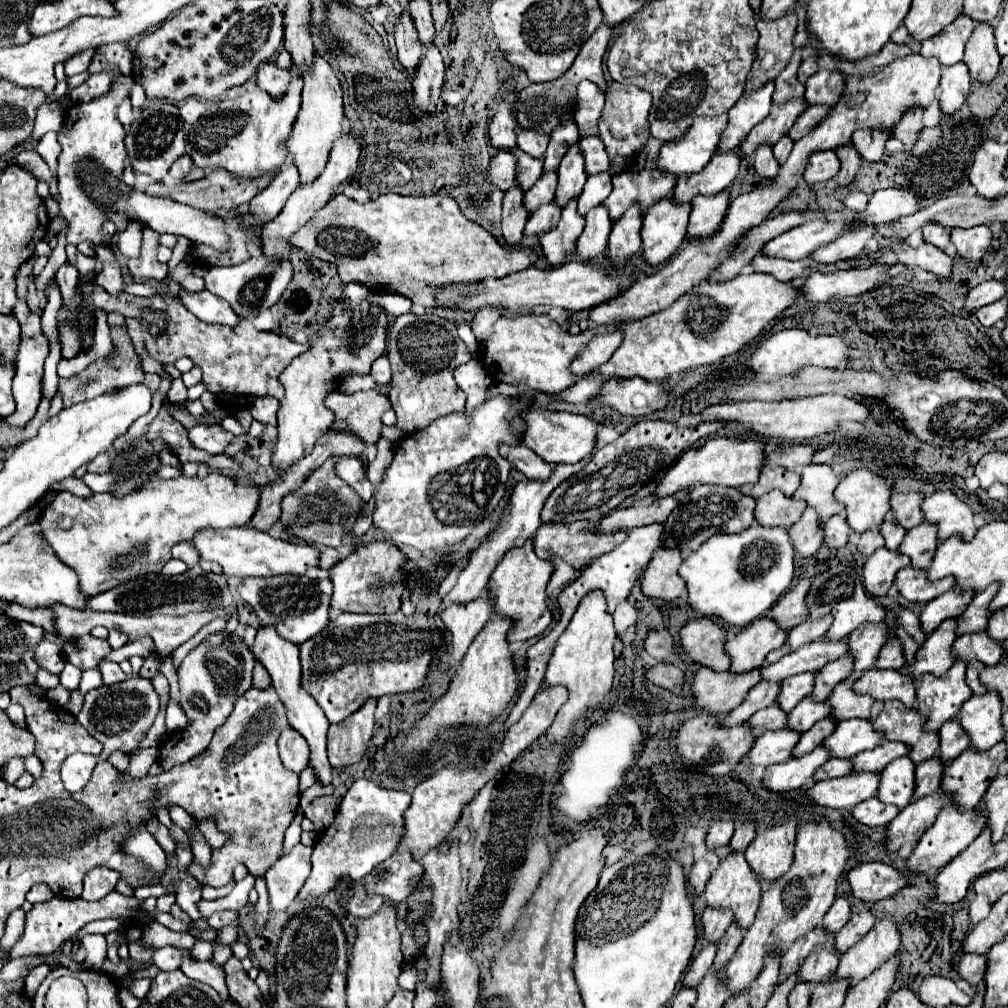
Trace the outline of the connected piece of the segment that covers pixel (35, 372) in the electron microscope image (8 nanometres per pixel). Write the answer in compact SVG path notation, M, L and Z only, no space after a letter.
M31 313L29 321L21 327L21 347L19 347L19 357L17 357L17 373L13 379L13 397L17 403L17 411L7 417L7 423L17 425L17 427L23 427L35 415L39 401L41 401L43 363L45 363L49 349L47 349L47 339L43 337L39 321L41 321L41 313Z

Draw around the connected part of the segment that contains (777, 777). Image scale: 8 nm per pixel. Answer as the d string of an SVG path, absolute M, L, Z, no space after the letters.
M819 745L815 751L803 755L801 759L789 759L783 765L771 765L763 773L763 787L769 791L775 791L775 793L801 789L809 783L813 773L827 759L831 759L829 751Z

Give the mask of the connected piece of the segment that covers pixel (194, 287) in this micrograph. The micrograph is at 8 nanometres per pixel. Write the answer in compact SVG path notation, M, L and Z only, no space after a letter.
M191 274L183 281L180 282L180 285L184 288L187 289L188 291L191 291L193 293L200 293L205 289L204 287L204 280L203 278L193 276L194 274Z

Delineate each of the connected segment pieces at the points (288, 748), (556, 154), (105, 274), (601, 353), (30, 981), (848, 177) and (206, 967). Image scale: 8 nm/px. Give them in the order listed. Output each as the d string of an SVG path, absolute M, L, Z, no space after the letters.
M291 727L281 731L279 753L287 771L301 773L309 765L309 745L307 741Z
M569 119L567 125L559 125L551 135L549 149L543 159L543 171L557 171L563 155L567 153L567 147L571 147L571 143L577 141L579 141L579 131L573 119Z
M95 247L95 251L97 251L97 257L105 263L103 271L96 276L95 283L105 288L107 293L119 295L123 292L124 279L121 266L115 261L113 251L107 247Z
M613 329L611 333L605 333L605 335L597 335L587 345L587 349L571 363L571 371L589 373L589 371L597 369L599 365L607 363L609 357L615 353L615 349L621 345L621 339L623 339L623 335L619 329Z
M35 967L35 969L25 977L25 991L27 991L29 997L39 989L41 981L43 981L47 975L49 975L49 967Z
M849 143L849 145L843 145L837 149L837 157L841 161L841 169L837 173L837 185L839 187L847 187L849 183L853 183L857 171L859 171L859 165L861 165L861 157L859 153L855 151L855 147Z
M183 951L183 965L180 969L189 979L211 985L221 995L221 999L229 997L227 985L225 985L225 975L223 975L223 969L219 969L219 965L215 965L211 961L197 961L195 963L195 961L189 959L187 951Z

